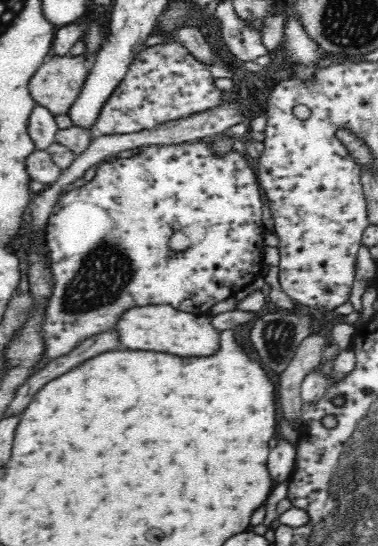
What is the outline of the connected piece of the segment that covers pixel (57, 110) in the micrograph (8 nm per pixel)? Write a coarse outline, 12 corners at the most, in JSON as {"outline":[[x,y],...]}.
{"outline":[[48,57],[28,89],[54,117],[69,115],[90,66]]}

